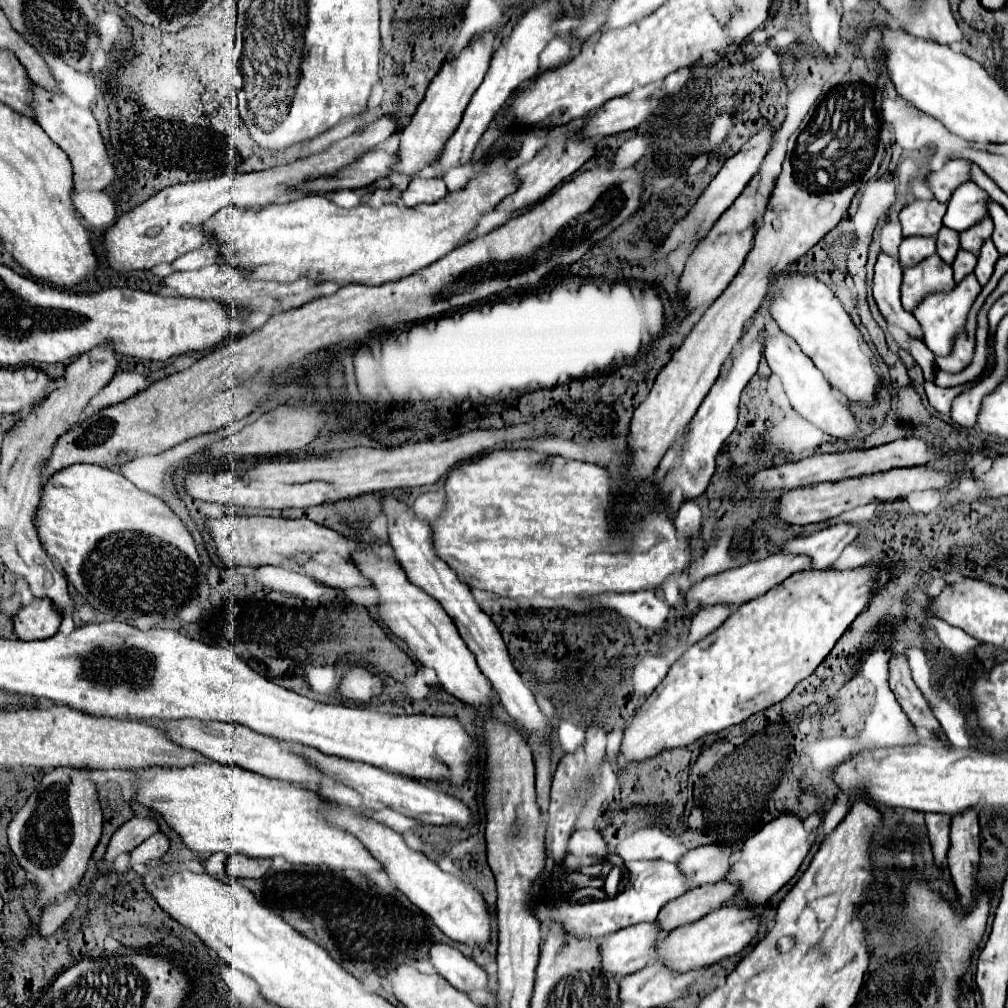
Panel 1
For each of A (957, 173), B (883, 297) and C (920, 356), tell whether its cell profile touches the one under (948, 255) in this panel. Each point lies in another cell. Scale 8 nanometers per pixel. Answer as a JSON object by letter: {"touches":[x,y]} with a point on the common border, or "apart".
{"A":"apart","B":"apart","C":"apart"}

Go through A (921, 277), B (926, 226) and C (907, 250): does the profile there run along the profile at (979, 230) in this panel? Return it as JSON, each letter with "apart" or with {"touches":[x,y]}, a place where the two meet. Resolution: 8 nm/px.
{"A":"apart","B":"apart","C":"apart"}

